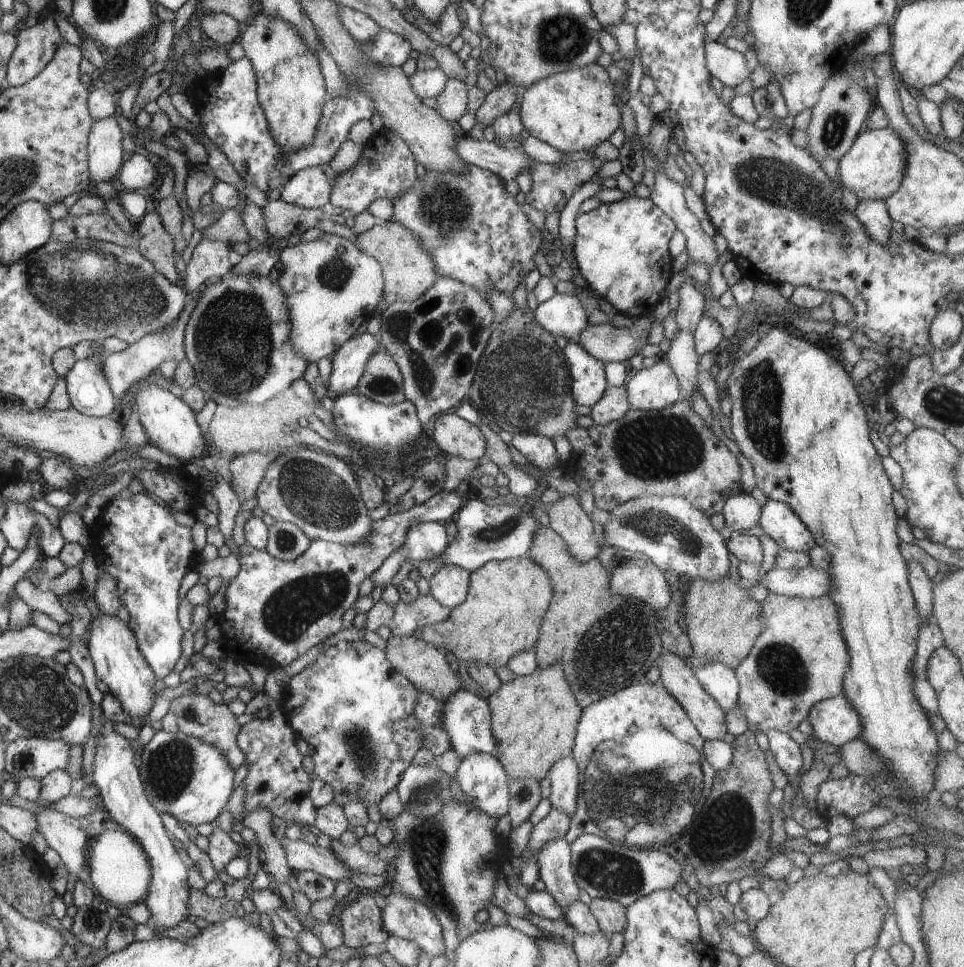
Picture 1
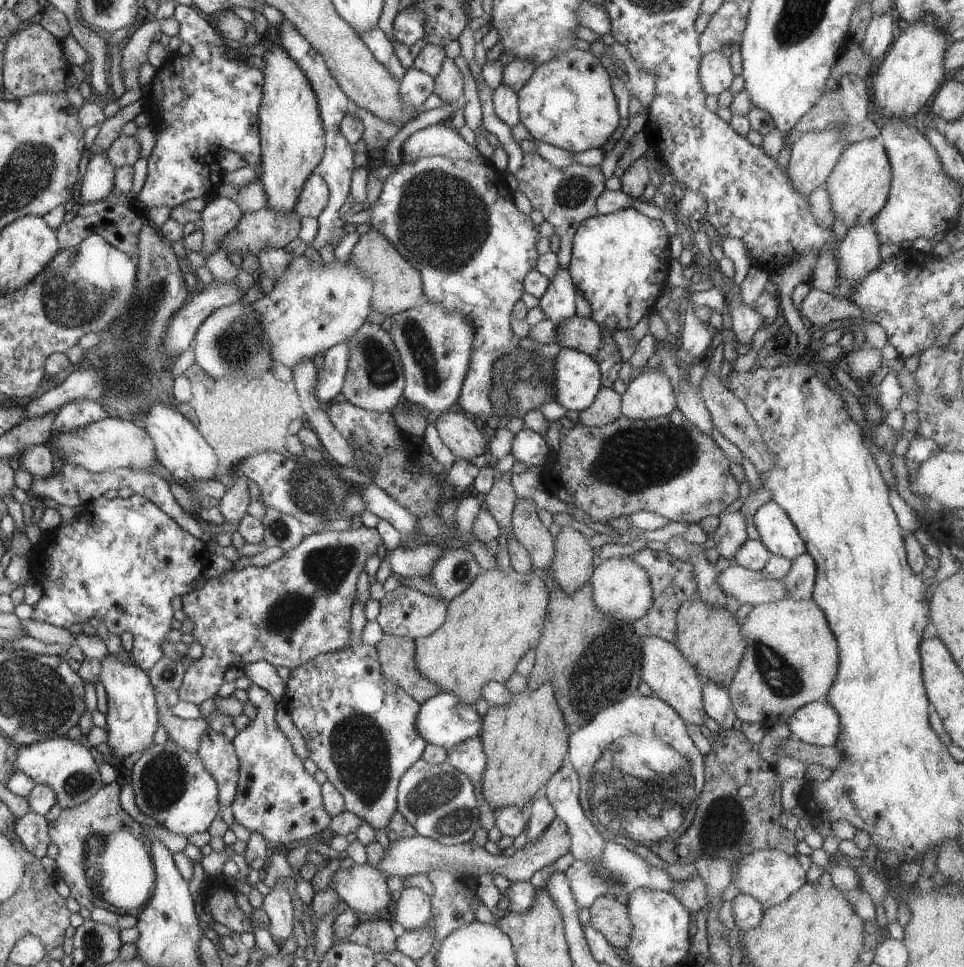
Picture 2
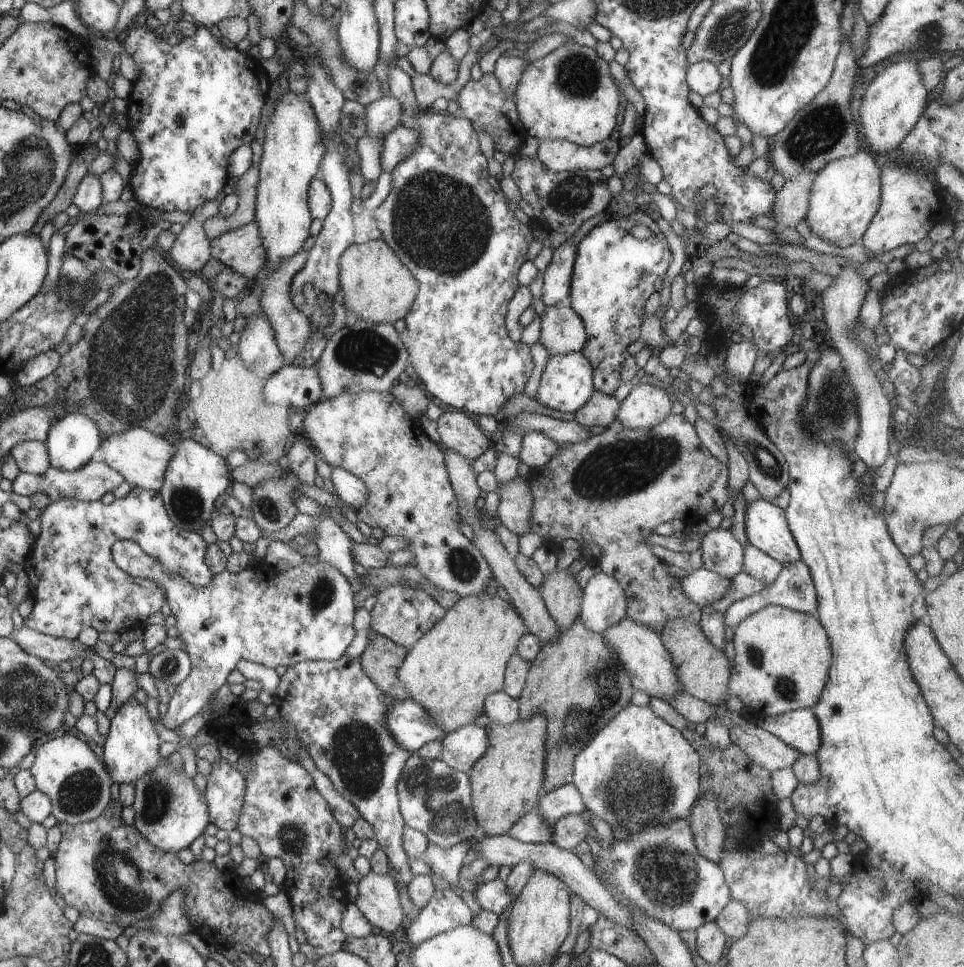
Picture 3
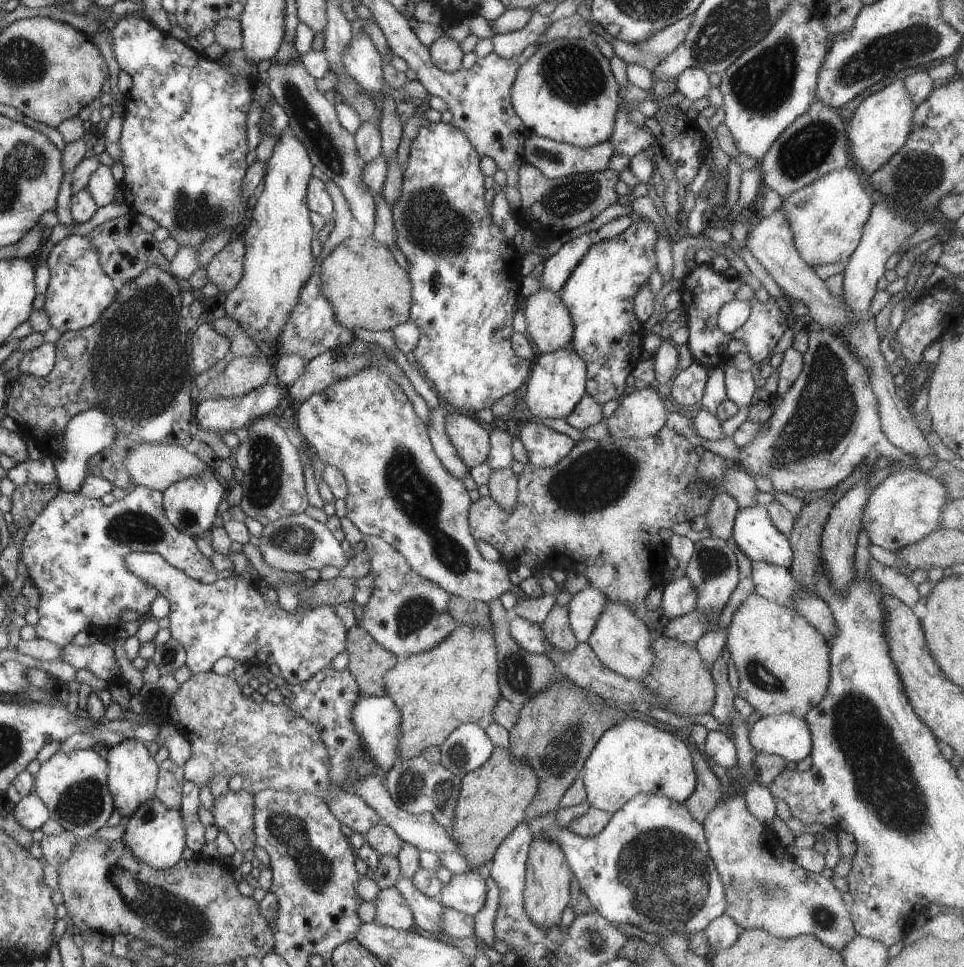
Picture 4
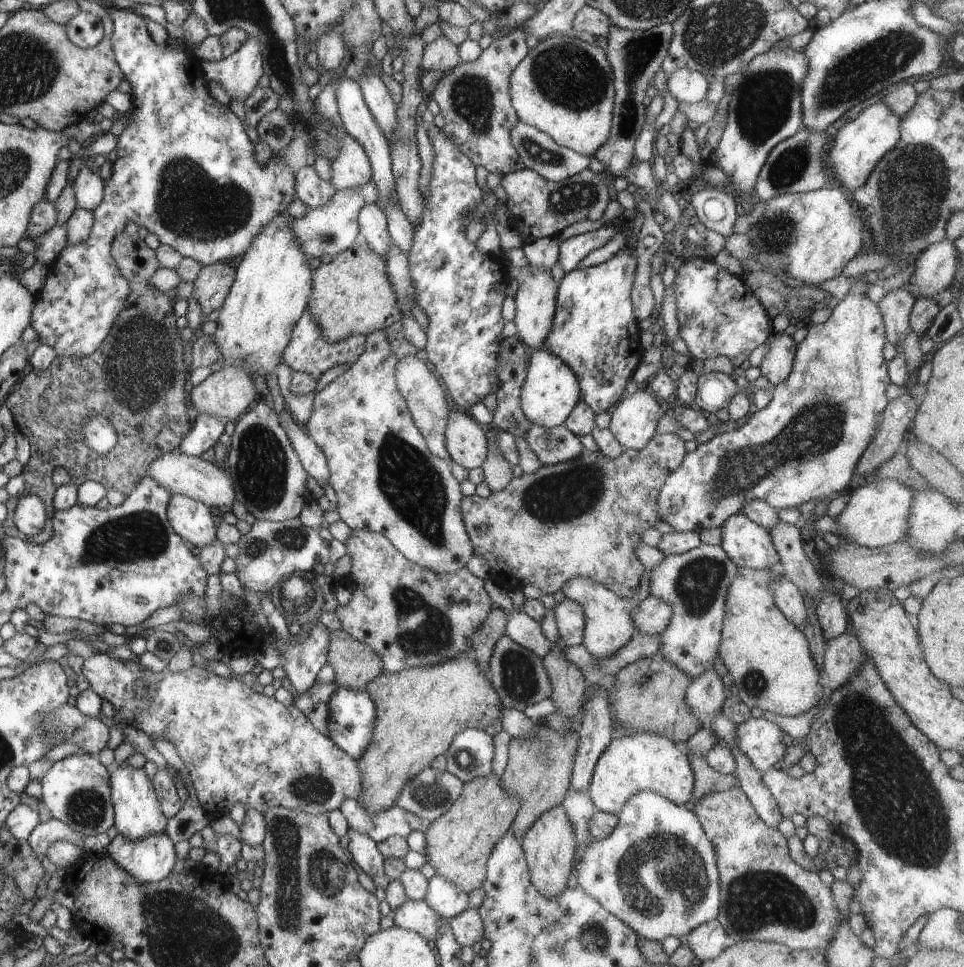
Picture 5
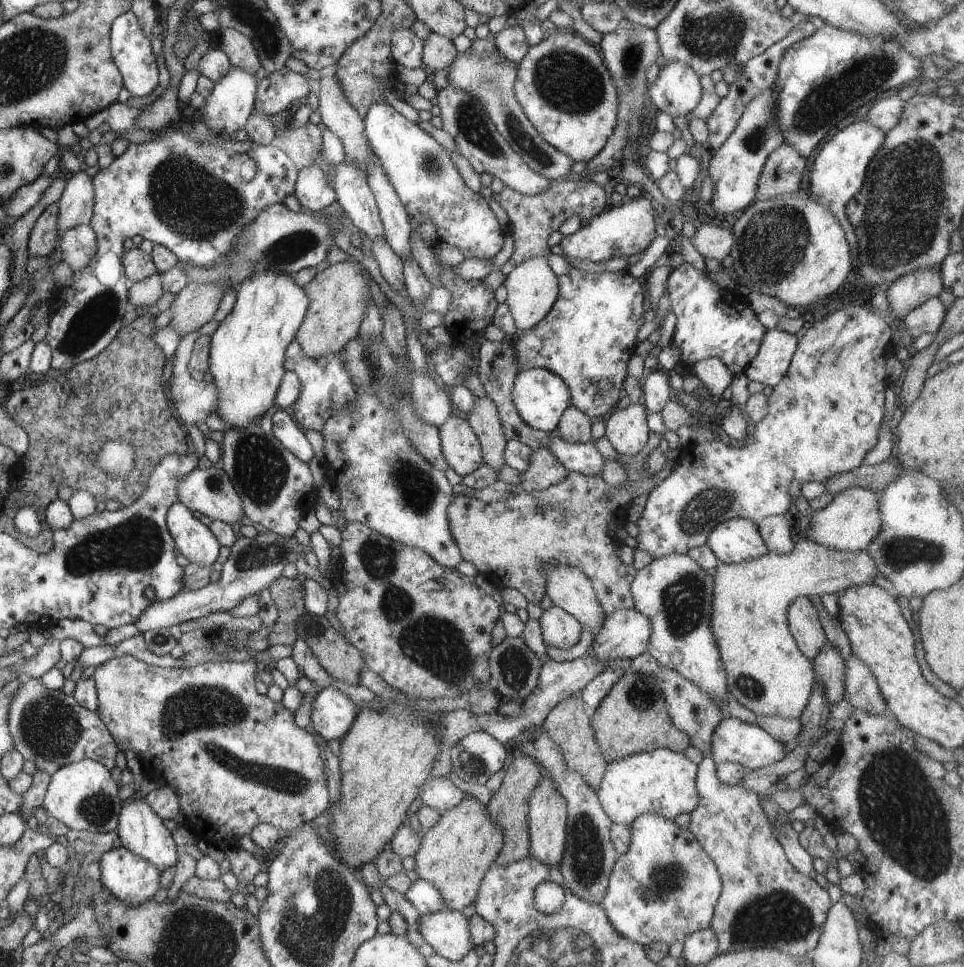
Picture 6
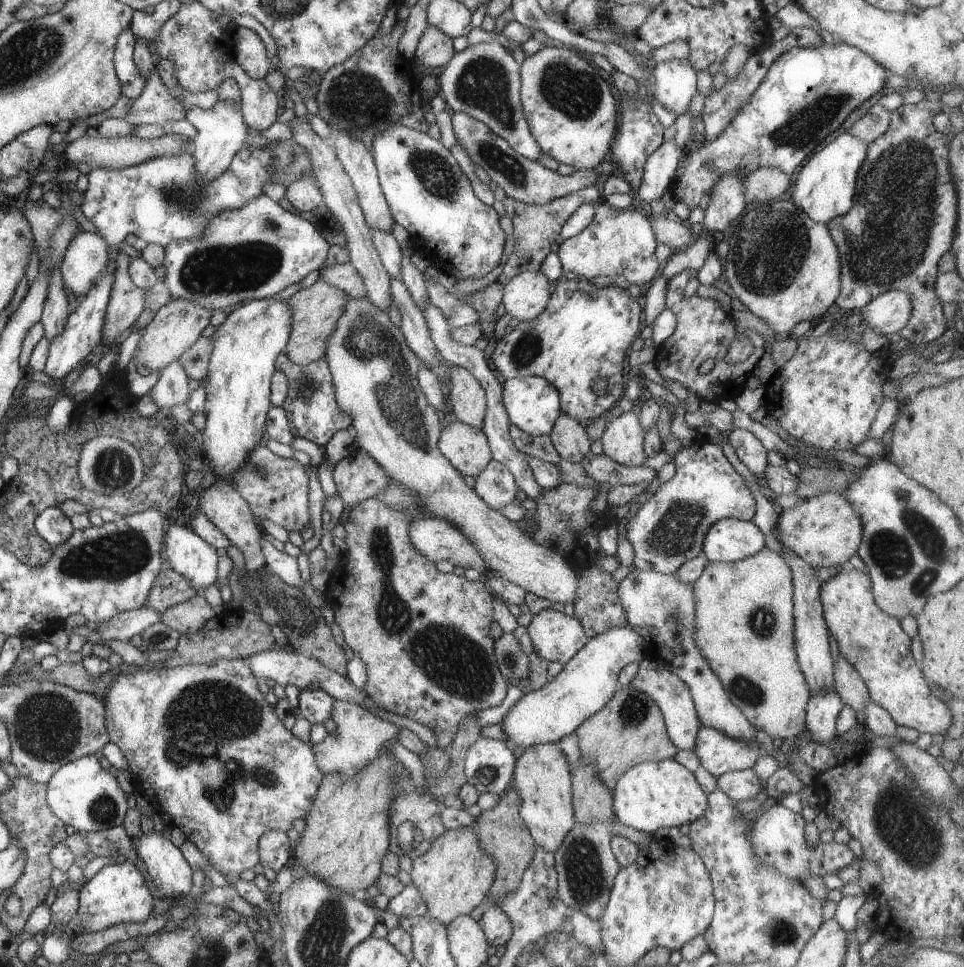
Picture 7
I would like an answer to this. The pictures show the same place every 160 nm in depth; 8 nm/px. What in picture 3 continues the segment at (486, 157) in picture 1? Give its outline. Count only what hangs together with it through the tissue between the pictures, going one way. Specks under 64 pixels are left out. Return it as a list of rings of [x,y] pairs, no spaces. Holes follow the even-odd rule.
[[[398,126],[394,128],[384,138],[384,146],[382,146],[382,171],[392,172],[404,158],[408,158],[414,148],[418,148],[418,140],[420,140],[420,132],[414,128],[405,128]]]

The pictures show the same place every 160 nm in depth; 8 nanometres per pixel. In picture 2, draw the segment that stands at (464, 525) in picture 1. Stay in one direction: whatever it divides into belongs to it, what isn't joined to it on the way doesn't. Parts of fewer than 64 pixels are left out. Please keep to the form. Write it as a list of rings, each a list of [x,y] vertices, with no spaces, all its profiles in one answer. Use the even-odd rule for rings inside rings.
[[[424,544],[419,548],[410,550],[398,546],[395,549],[389,549],[384,561],[390,564],[392,574],[398,577],[429,576],[434,568],[434,564],[444,556],[446,547],[441,544]]]

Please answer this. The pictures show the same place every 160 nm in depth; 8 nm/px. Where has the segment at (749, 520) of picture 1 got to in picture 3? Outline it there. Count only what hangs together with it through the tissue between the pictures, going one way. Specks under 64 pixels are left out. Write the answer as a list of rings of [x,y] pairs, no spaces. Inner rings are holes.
[[[716,528],[704,534],[702,543],[694,546],[701,550],[703,568],[733,580],[743,572],[744,548],[731,530]]]

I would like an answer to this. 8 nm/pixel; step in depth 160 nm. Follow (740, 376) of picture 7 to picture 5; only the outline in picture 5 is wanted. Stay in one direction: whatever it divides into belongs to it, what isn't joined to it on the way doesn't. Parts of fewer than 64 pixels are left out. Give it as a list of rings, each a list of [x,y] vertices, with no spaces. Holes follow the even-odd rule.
[[[700,257],[685,259],[682,266],[676,270],[676,280],[673,284],[680,324],[679,337],[686,343],[693,361],[726,356],[735,367],[740,367],[756,348],[774,334],[773,322],[767,309],[753,296],[753,292],[746,286],[742,277],[732,276],[719,266],[717,260]]]

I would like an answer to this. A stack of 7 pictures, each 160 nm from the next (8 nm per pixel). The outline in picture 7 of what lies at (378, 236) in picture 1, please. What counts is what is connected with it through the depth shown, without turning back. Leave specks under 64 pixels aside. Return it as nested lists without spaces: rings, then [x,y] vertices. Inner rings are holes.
[[[318,279],[310,288],[302,288],[285,300],[292,311],[291,331],[284,353],[295,365],[307,365],[320,360],[325,353],[325,342],[335,329],[337,318],[344,312],[348,294]]]

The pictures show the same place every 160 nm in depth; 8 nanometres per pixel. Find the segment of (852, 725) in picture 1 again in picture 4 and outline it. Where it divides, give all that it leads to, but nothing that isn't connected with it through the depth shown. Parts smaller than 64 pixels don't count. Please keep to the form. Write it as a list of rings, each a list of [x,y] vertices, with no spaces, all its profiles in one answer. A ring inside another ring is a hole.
[[[792,714],[763,716],[750,728],[750,745],[756,752],[777,755],[798,763],[811,755],[812,734],[805,718]]]

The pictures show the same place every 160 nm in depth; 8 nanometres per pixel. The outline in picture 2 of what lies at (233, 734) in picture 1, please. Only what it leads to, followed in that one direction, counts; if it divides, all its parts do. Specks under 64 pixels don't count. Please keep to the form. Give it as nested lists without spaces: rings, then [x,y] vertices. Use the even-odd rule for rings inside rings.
[[[207,727],[200,738],[197,752],[203,759],[204,766],[219,783],[219,810],[230,807],[239,787],[239,758],[236,755],[234,741],[229,741],[223,734]]]

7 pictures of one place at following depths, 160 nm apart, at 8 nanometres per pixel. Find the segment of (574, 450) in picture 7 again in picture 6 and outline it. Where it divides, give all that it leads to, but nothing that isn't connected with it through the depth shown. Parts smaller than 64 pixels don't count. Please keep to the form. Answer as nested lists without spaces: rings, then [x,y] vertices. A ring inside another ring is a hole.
[[[570,405],[560,417],[558,426],[552,434],[571,443],[590,443],[593,440],[591,426],[594,420],[581,410]]]

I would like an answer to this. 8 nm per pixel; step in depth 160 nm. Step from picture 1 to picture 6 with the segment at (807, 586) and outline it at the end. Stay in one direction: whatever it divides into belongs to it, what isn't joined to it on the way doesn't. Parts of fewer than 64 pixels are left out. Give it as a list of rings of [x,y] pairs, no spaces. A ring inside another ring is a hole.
[[[636,609],[610,613],[594,636],[588,654],[598,659],[633,659],[647,652],[651,622]]]

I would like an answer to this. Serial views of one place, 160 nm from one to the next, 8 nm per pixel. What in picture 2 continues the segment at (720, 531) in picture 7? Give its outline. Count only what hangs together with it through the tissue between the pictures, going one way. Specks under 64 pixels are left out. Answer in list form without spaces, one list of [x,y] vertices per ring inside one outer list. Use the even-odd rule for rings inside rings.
[[[770,501],[760,506],[753,520],[760,534],[759,540],[771,555],[793,560],[807,553],[806,544],[800,538],[796,526],[778,504]]]

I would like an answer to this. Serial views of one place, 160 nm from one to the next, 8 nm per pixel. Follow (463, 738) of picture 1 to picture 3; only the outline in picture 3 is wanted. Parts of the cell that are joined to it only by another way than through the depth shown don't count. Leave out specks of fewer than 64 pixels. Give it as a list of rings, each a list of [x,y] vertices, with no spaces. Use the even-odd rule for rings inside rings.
[[[411,699],[394,702],[384,726],[392,734],[396,744],[410,752],[418,752],[430,741],[442,742],[448,736],[448,732],[430,718],[426,708]]]

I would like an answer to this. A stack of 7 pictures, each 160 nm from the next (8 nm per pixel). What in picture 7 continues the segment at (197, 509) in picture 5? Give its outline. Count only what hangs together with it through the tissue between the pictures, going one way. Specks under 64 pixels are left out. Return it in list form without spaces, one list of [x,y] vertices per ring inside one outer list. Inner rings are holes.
[[[172,521],[168,527],[167,537],[164,538],[163,553],[170,563],[170,570],[178,573],[198,594],[203,595],[208,586],[218,580],[218,552],[211,543],[191,529],[190,526],[179,526]]]

